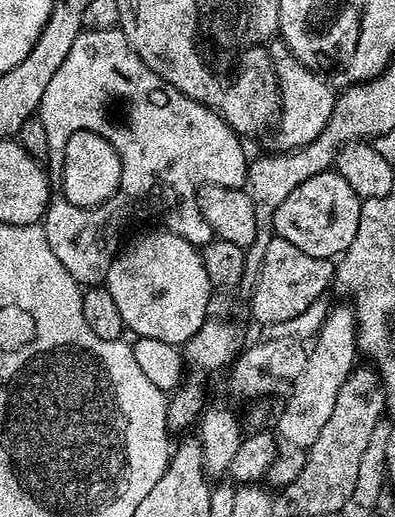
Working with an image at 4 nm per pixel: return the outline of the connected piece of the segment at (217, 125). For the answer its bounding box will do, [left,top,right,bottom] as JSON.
[39,27,249,286]

